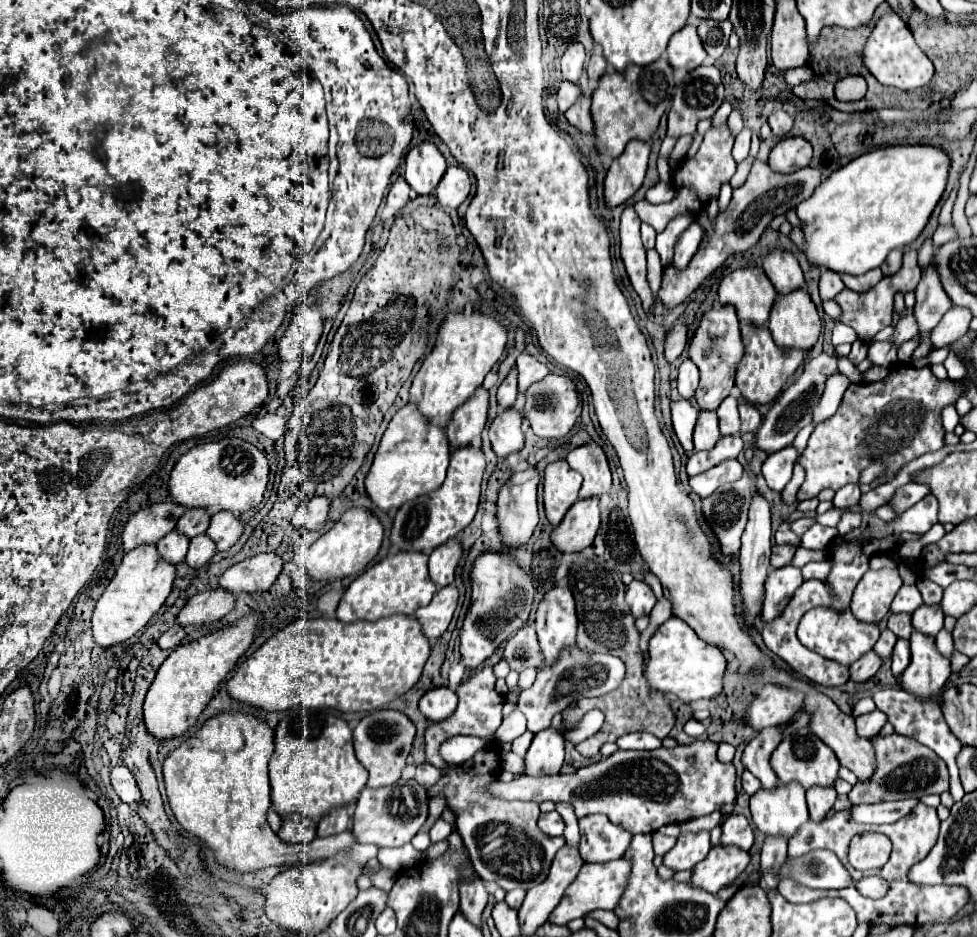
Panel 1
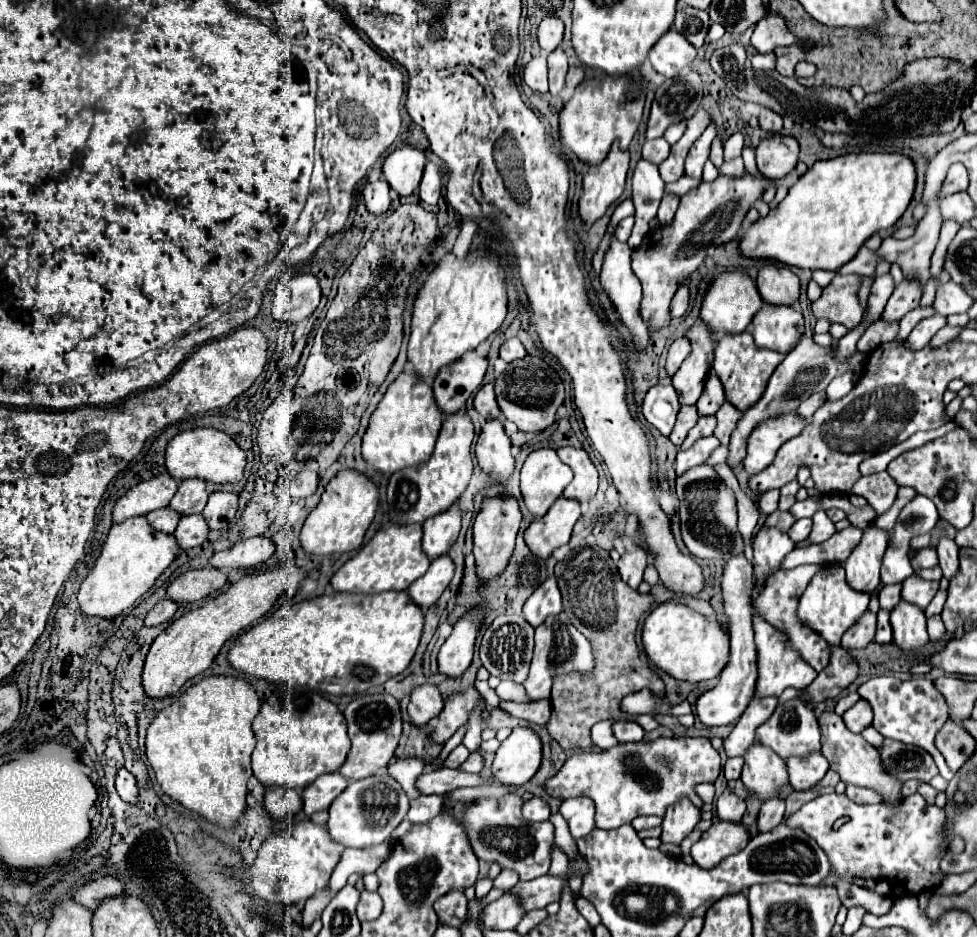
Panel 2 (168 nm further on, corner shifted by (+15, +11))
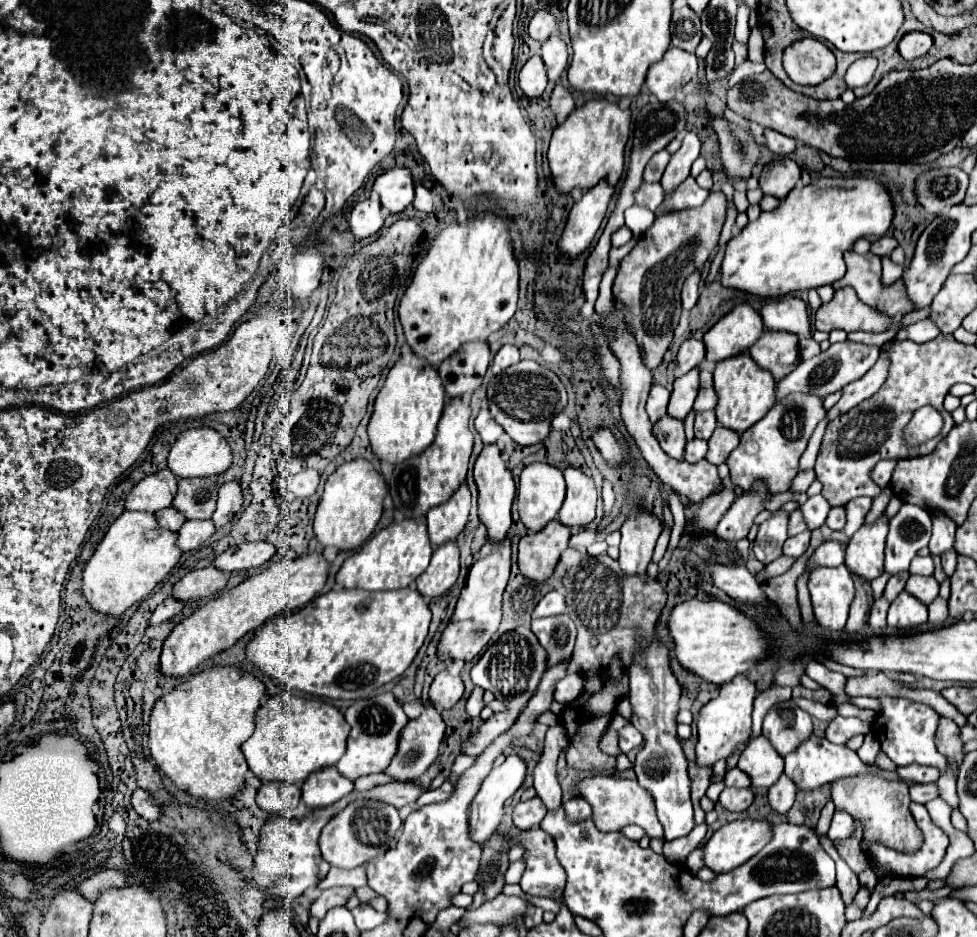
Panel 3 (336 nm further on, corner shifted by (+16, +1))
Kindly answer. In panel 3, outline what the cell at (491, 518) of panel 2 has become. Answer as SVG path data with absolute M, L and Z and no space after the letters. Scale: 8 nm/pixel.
M506 538L500 544L486 542L480 554L476 554L476 560L468 572L466 588L458 598L452 620L440 636L438 650L436 650L438 660L472 662L476 656L480 656L486 650L502 620L502 592L506 588L508 576L510 576L510 540Z

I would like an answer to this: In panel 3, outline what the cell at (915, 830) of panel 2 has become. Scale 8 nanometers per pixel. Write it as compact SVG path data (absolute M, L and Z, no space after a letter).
M912 802L912 816L918 824L918 828L924 834L924 846L916 852L916 854L896 854L896 850L888 850L886 846L874 846L864 842L870 852L872 858L876 858L880 864L888 866L892 870L892 874L896 876L912 876L912 878L920 878L924 872L936 868L948 848L948 836L942 832L942 828L938 828L926 806L924 804L916 804Z

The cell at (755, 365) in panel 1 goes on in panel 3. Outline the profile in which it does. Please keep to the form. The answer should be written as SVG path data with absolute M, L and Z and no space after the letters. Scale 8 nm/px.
M740 354L740 358L728 358L728 362L718 362L714 370L714 392L718 396L718 406L714 408L718 424L742 434L758 420L766 416L766 412L774 406L776 398L776 382L774 378L756 366L756 362L748 354Z

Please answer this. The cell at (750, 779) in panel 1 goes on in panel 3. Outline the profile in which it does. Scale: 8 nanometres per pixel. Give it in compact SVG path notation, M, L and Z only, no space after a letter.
M732 768L732 770L726 772L724 784L726 784L726 786L738 786L738 788L744 788L744 786L750 786L752 780L750 780L748 774L744 774L740 768Z

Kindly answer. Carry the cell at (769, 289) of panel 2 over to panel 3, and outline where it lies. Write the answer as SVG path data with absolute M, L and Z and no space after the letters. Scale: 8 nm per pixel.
M776 298L766 302L760 312L766 330L770 332L790 332L796 336L810 336L810 318L806 304L800 298Z

